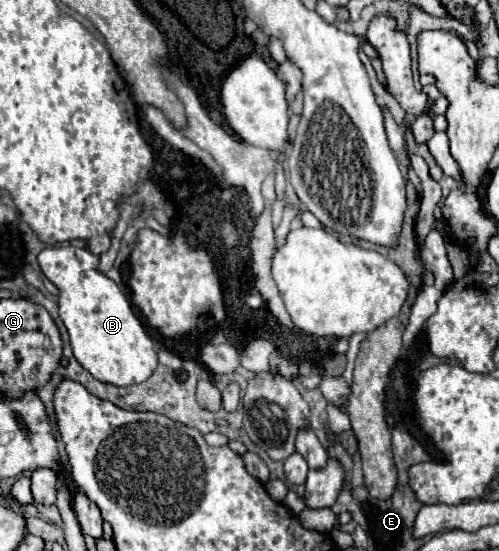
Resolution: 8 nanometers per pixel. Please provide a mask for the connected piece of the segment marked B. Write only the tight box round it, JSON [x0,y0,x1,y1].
[38,245,156,387]

